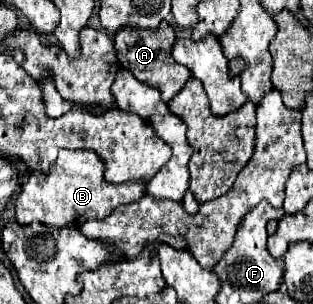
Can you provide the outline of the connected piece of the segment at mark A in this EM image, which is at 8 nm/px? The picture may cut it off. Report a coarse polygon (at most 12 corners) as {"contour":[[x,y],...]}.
{"contour":[[175,30],[115,34],[121,66],[169,102],[191,78],[171,56]]}

